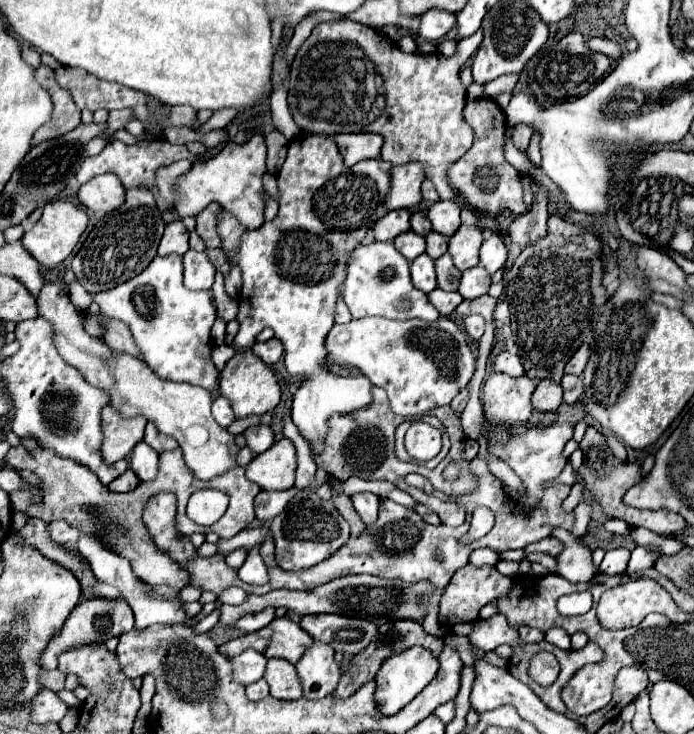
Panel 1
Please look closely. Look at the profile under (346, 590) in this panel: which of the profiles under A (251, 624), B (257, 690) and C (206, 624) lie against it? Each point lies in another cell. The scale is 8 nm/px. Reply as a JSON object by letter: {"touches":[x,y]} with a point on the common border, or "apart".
{"A":{"touches":[253,612]},"B":"apart","C":{"touches":[219,614]}}

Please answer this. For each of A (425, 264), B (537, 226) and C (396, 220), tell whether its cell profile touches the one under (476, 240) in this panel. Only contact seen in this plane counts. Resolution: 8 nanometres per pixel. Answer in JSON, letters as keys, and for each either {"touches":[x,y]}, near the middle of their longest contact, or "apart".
{"A":"apart","B":"apart","C":"apart"}

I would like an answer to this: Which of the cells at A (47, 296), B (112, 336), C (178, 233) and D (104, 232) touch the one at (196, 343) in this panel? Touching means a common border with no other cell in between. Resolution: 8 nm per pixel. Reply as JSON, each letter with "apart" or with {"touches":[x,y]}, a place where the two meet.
{"A":{"touches":[174,380]},"B":{"touches":[130,331]},"C":{"touches":[170,254]},"D":{"touches":[126,280]}}

